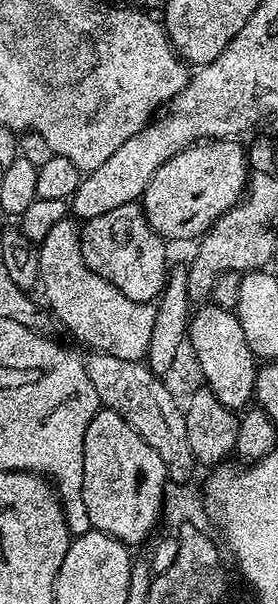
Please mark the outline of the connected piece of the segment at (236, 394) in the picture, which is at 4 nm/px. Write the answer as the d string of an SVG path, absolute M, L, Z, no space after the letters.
M203 305L191 316L189 351L195 354L195 363L203 374L202 382L230 411L242 412L252 402L255 394L257 360L245 341L241 321L234 311L214 305Z

